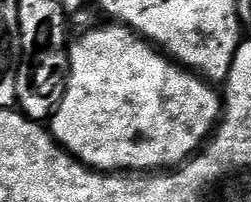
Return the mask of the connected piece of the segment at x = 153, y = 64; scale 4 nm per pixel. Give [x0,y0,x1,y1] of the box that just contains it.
[49,22,223,174]

